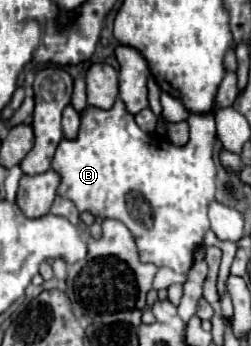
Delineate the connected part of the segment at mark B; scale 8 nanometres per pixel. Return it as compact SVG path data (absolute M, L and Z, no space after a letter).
M117 99L115 105L107 111L87 105L87 109L81 111L81 125L77 137L75 139L63 137L51 161L51 169L61 177L57 193L73 201L79 211L89 211L99 219L107 217L125 223L135 237L135 245L143 263L171 267L179 273L187 273L193 265L193 253L201 245L203 235L209 229L207 209L209 203L215 199L213 185L201 185L201 171L209 173L213 169L211 149L205 149L207 147L205 137L213 135L213 127L215 127L213 113L201 113L201 115L191 113L189 141L187 145L179 147L167 139L143 133L121 99Z

